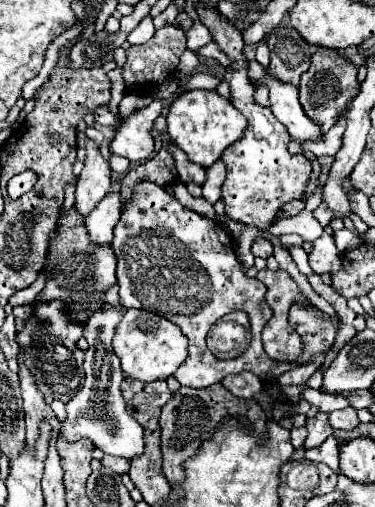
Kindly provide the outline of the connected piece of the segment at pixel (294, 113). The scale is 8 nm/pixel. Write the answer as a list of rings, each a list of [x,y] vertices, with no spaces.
[[[265,76],[257,84],[269,88],[269,108],[273,116],[287,128],[293,140],[299,140],[303,144],[307,140],[321,138],[319,126],[305,116],[297,96],[299,90],[293,84],[285,84],[273,76]]]

